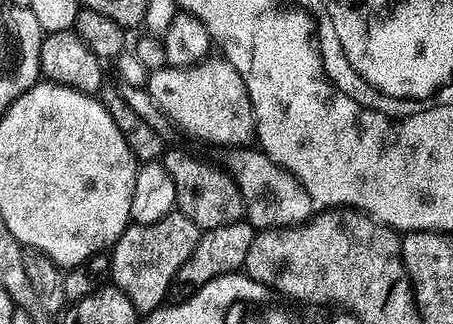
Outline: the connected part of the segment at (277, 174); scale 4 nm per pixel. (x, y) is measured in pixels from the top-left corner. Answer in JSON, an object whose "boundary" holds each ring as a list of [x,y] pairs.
{"boundary":[[[235,147],[231,149],[225,167],[229,174],[232,175],[234,184],[242,196],[244,205],[244,218],[257,230],[270,230],[278,226],[297,226],[300,222],[307,222],[314,213],[314,203],[306,192],[304,183],[299,182],[294,175],[282,168],[276,161],[270,160],[268,154],[264,151],[252,147]]]}

